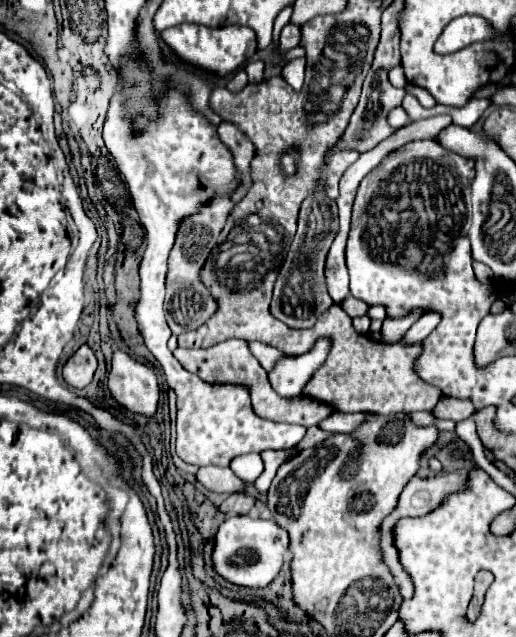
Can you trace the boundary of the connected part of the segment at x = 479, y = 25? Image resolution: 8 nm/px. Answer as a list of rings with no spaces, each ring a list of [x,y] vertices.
[[[462,16],[452,20],[446,30],[440,34],[440,38],[436,40],[434,50],[438,54],[450,54],[450,52],[458,52],[460,48],[478,42],[478,40],[488,40],[494,36],[492,26],[488,26],[488,22],[484,22],[484,18],[478,16]]]

